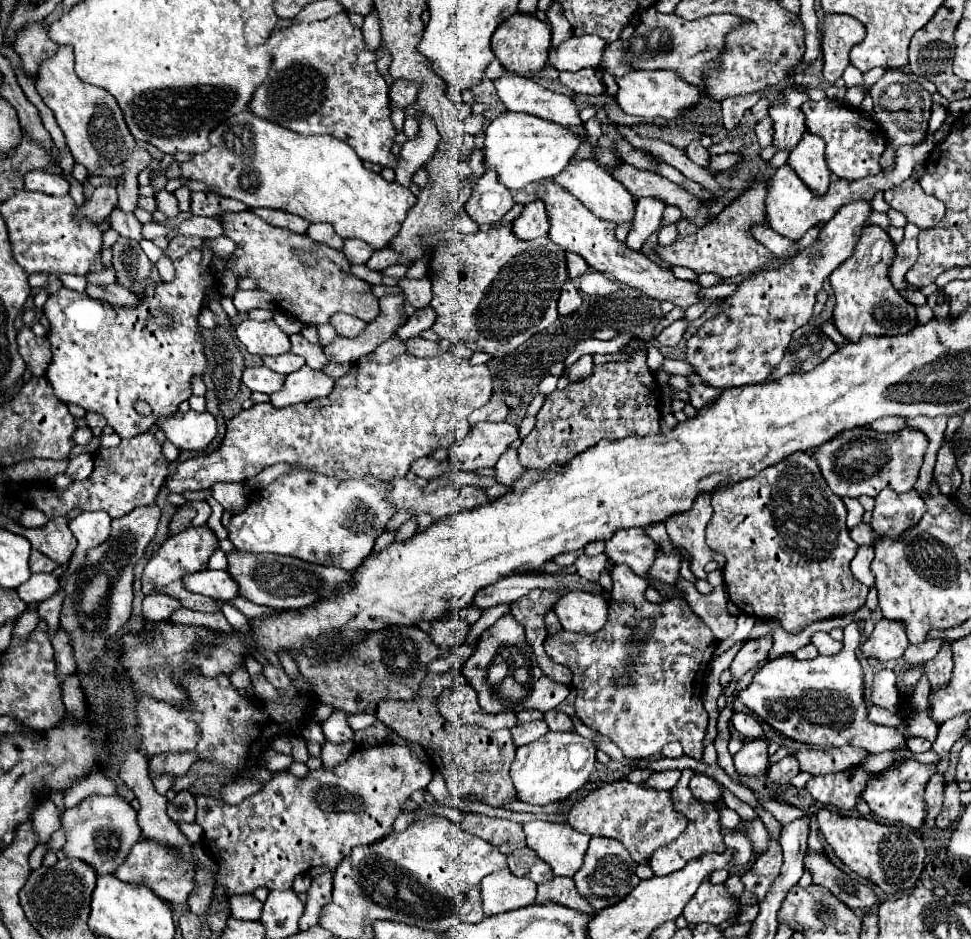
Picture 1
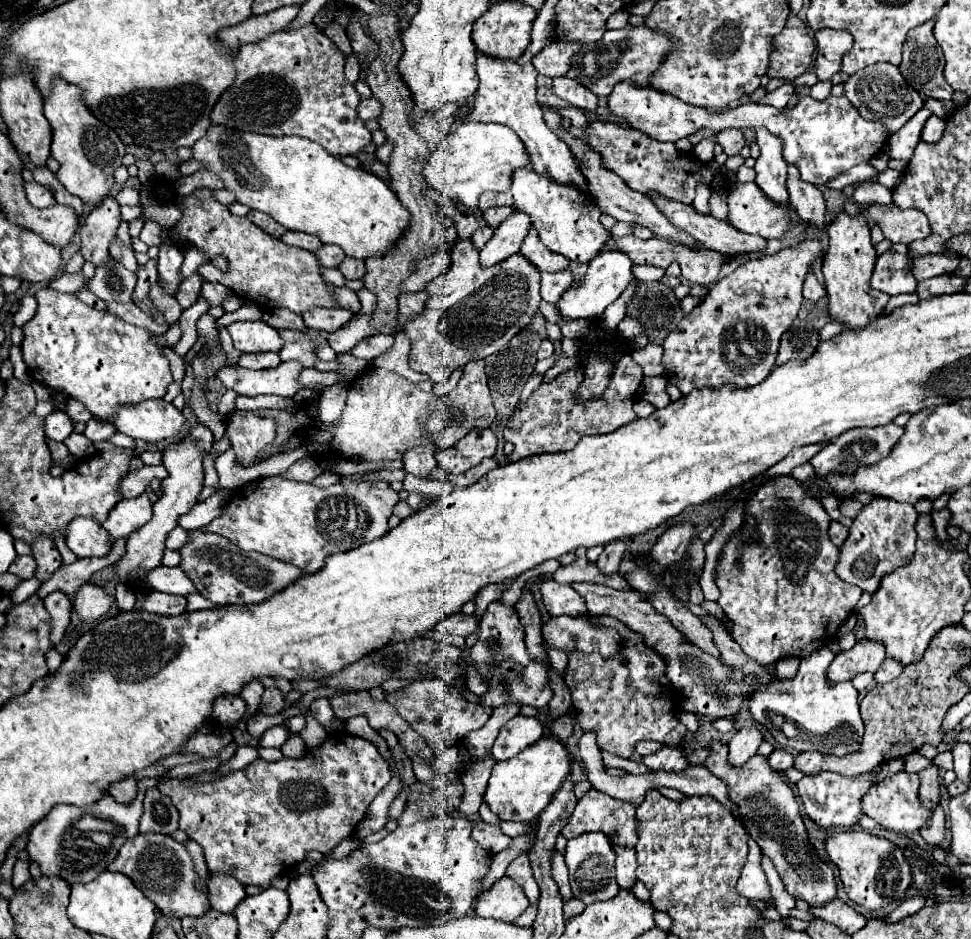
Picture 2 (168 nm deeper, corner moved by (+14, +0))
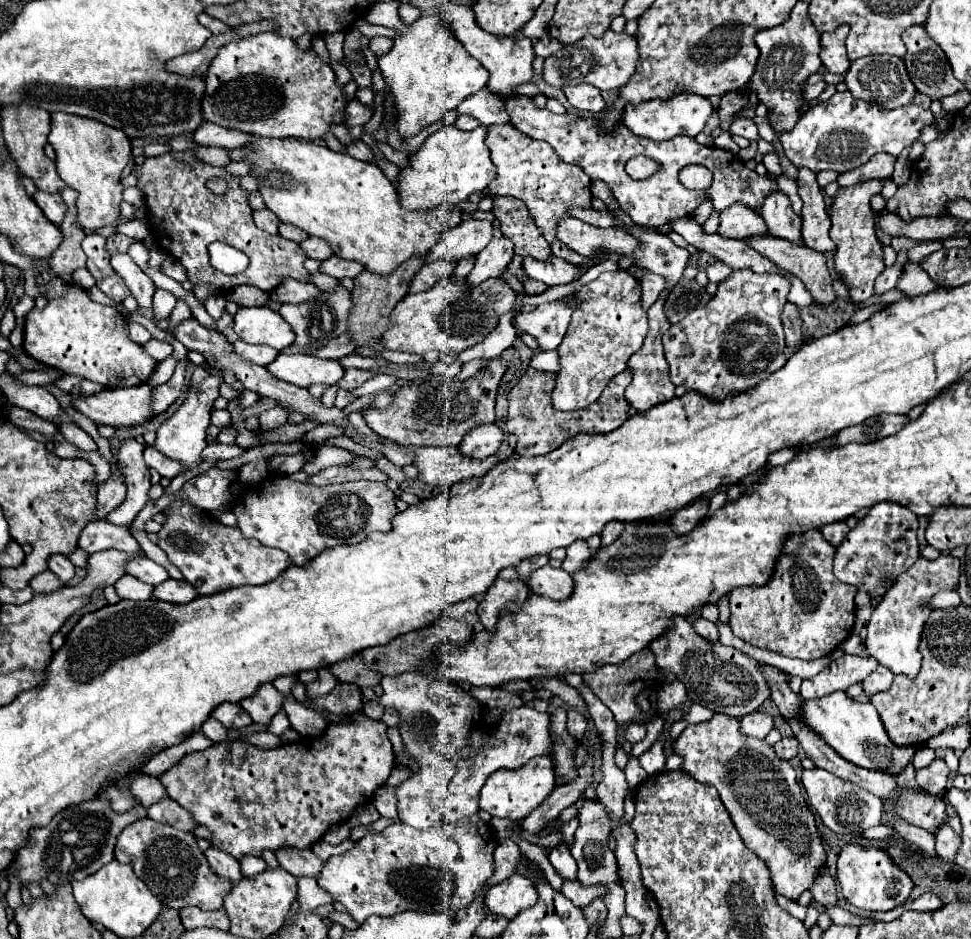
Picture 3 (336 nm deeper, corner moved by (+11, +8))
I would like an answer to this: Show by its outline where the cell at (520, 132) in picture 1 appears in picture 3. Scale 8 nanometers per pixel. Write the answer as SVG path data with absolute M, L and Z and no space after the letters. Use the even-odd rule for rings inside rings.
M485 125L473 131L461 131L457 127L443 127L435 131L419 147L419 151L409 157L409 169L399 173L399 197L405 209L433 209L441 203L457 205L465 201L471 193L485 191L487 185L495 179L497 169L485 147L487 137Z

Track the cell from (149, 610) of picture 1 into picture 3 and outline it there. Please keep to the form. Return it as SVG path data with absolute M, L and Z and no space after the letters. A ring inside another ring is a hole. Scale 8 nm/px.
M167 579L163 583L159 583L153 591L155 599L159 601L167 601L167 603L189 603L197 597L197 591L193 585L189 585L187 581L177 581L177 579Z

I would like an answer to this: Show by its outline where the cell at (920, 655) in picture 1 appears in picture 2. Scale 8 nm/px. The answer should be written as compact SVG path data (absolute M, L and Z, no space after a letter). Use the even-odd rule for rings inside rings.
M884 659L880 669L874 673L874 679L878 683L888 683L888 681L896 679L896 675L900 675L900 673L902 673L902 667L898 663L892 663L892 659Z

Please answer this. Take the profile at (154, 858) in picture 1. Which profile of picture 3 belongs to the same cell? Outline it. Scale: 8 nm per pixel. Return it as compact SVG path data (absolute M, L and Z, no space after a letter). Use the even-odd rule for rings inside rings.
M149 817L123 829L115 845L115 859L119 863L129 863L135 869L135 875L149 887L149 891L157 895L163 905L177 911L189 905L195 905L203 911L221 909L225 895L231 891L231 883L217 877L209 869L209 863L201 853L193 833L183 833Z

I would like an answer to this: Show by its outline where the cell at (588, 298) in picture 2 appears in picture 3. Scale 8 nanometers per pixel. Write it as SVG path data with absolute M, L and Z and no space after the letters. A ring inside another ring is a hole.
M563 297L539 305L533 313L521 313L515 323L519 329L539 339L541 351L557 349L567 333L567 323L571 321L571 311L575 311L575 307L579 307L577 299Z

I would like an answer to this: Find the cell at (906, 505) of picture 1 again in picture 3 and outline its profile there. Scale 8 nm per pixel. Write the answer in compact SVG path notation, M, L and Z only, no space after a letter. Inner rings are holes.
M891 501L877 503L837 547L833 563L835 577L843 583L855 585L859 591L867 591L873 599L879 599L883 591L887 591L893 581L917 561L917 529L919 519L911 509Z

